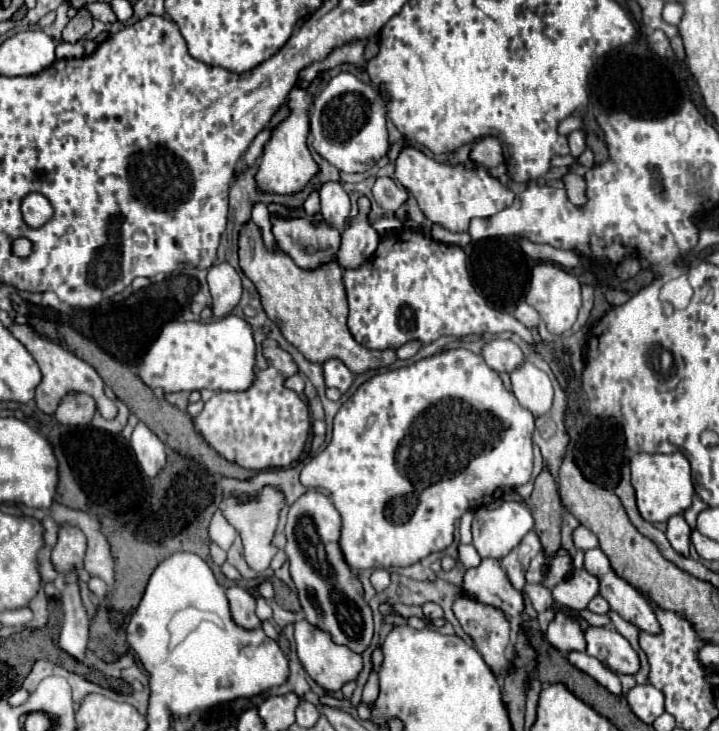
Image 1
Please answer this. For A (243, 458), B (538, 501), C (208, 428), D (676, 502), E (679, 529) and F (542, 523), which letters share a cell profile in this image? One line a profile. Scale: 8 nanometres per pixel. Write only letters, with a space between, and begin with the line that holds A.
A C
B F
D
E

